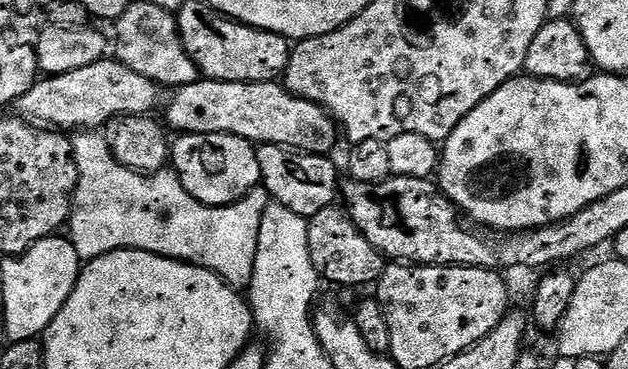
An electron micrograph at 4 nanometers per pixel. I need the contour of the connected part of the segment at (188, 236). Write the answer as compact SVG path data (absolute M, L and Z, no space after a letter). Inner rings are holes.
M78 132L72 138L72 143L73 158L77 164L77 190L73 193L67 238L74 245L82 262L94 261L96 257L102 257L116 249L138 249L160 257L185 261L188 265L202 265L212 273L220 273L234 289L248 290L251 275L255 271L259 223L263 223L263 211L267 211L271 203L267 190L263 187L251 190L242 199L245 205L240 205L238 201L234 205L204 205L187 195L183 183L172 168L166 167L158 173L146 175L120 165L100 132ZM237 261L245 261L245 269L233 269L233 273L229 273L229 265L237 265Z

